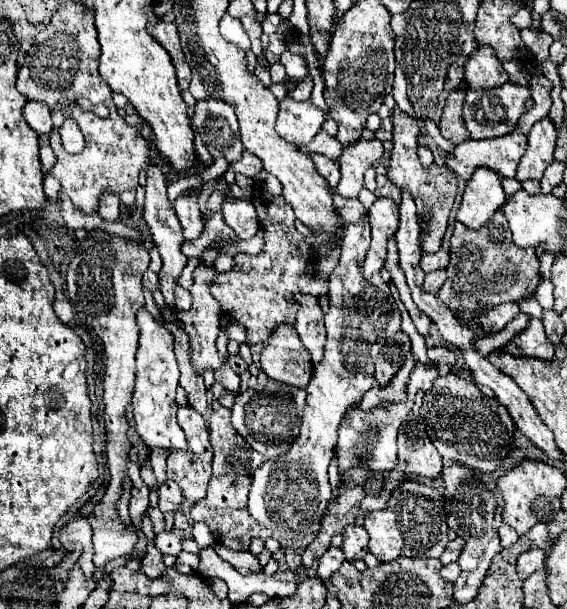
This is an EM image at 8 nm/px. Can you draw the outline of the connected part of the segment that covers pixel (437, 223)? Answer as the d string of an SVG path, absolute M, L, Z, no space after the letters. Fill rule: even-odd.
M400 109L392 111L392 119L394 119L394 139L392 139L394 149L390 153L390 165L388 165L386 177L400 191L408 189L412 193L412 199L416 201L416 207L418 207L418 213L420 213L420 225L422 223L426 225L426 229L420 231L420 245L422 245L420 249L424 253L436 253L440 249L440 243L442 243L442 237L444 237L444 231L446 231L446 225L448 225L448 215L450 215L452 205L454 205L458 179L452 179L452 173L446 171L446 167L438 167L438 165L424 167L418 161L416 139L420 135L420 127L418 127L416 119L410 119Z

